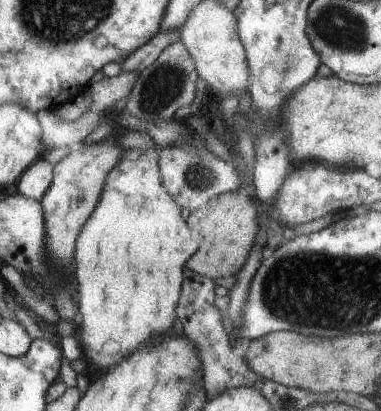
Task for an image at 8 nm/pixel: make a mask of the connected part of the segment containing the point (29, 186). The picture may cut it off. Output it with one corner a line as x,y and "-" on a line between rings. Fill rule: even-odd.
43,157
32,163
18,178
16,190
21,195
39,200
51,185
54,165
43,160

